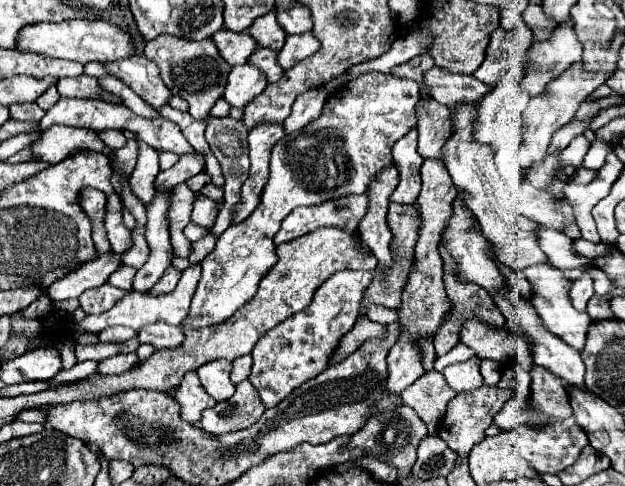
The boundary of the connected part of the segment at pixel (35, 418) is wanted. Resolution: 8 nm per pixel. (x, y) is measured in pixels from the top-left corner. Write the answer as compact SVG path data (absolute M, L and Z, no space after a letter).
M30 409L30 411L20 411L18 421L28 421L28 423L44 423L46 425L46 415L42 411Z

